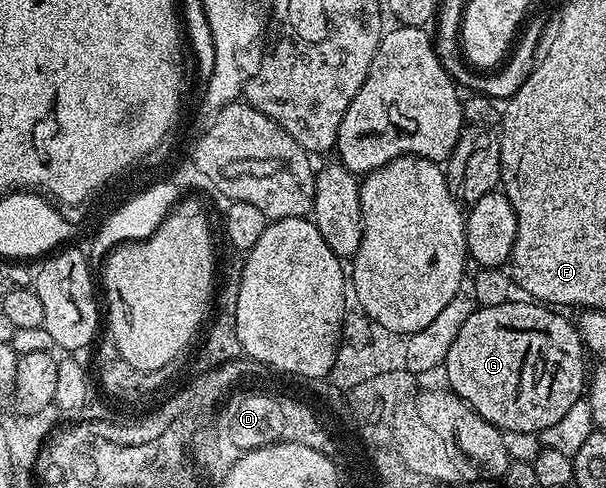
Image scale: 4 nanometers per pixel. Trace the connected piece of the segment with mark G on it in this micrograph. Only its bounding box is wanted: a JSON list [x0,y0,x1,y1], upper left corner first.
[444,301,588,435]

